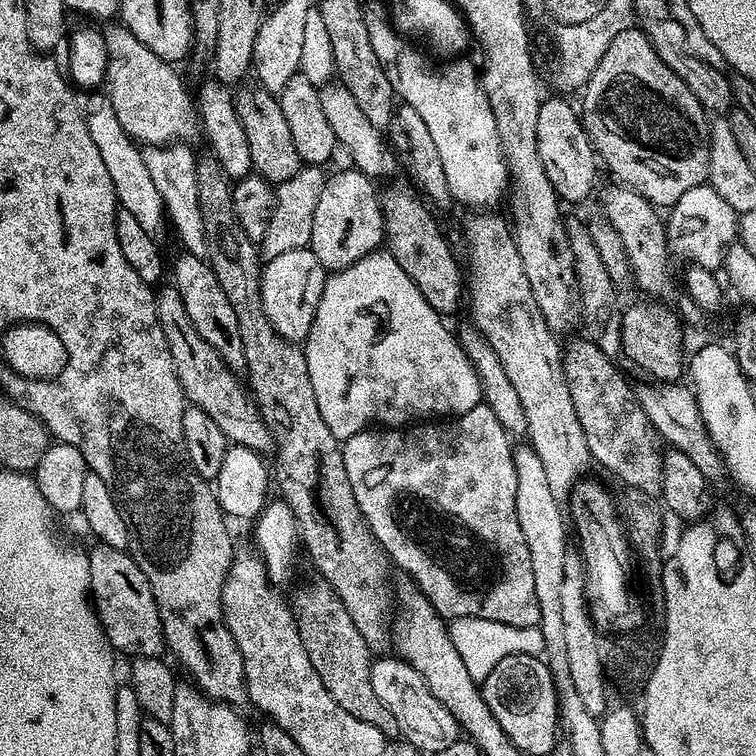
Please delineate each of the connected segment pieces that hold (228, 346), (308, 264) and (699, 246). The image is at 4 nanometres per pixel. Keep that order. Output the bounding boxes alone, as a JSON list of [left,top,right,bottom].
[[170,251,246,373],[260,247,326,342],[665,184,739,270]]

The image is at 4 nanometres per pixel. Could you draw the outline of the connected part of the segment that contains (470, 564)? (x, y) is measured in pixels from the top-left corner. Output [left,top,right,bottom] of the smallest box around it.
[342,404,539,628]

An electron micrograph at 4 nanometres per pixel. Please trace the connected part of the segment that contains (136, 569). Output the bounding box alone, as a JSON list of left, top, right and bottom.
[88,543,166,658]

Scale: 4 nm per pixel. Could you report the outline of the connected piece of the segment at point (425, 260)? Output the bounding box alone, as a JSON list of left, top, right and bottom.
[379,183,466,318]

